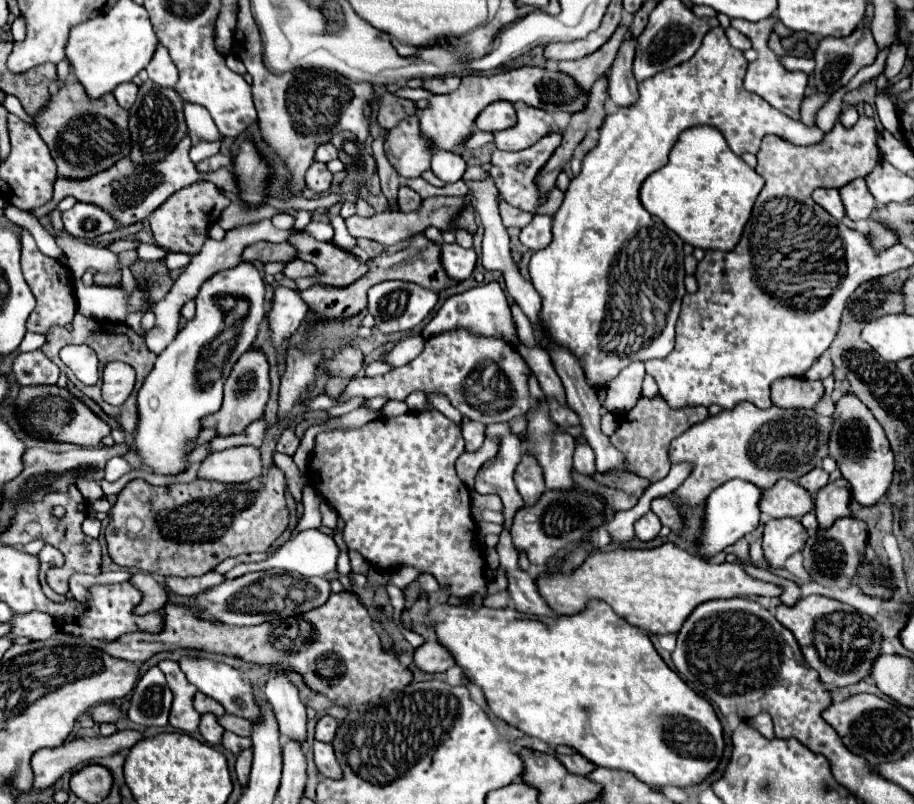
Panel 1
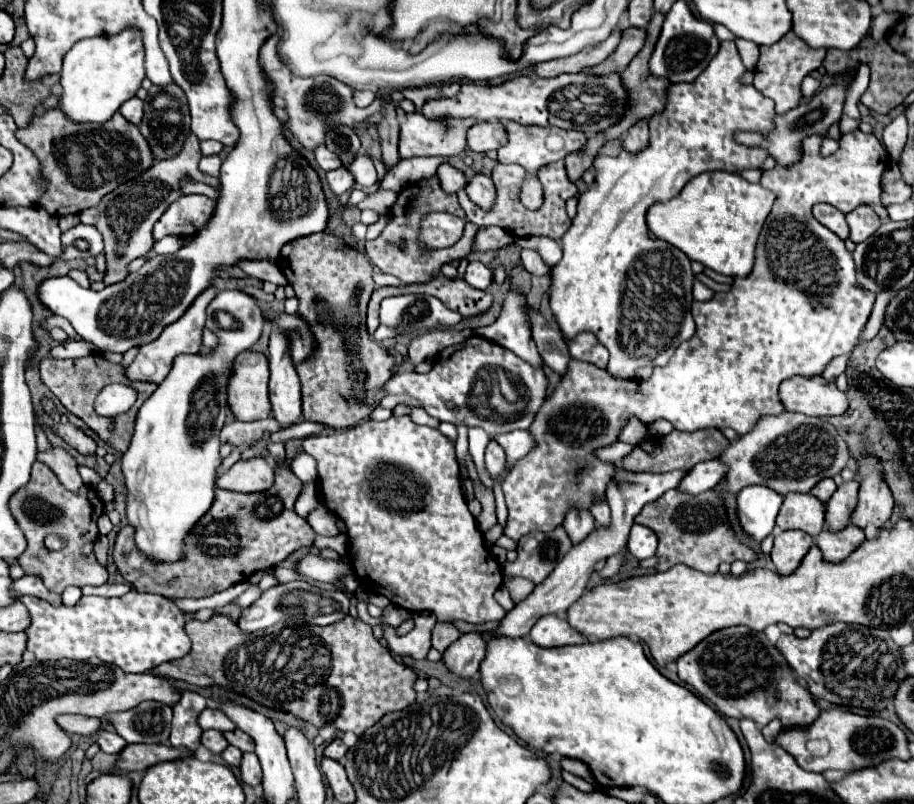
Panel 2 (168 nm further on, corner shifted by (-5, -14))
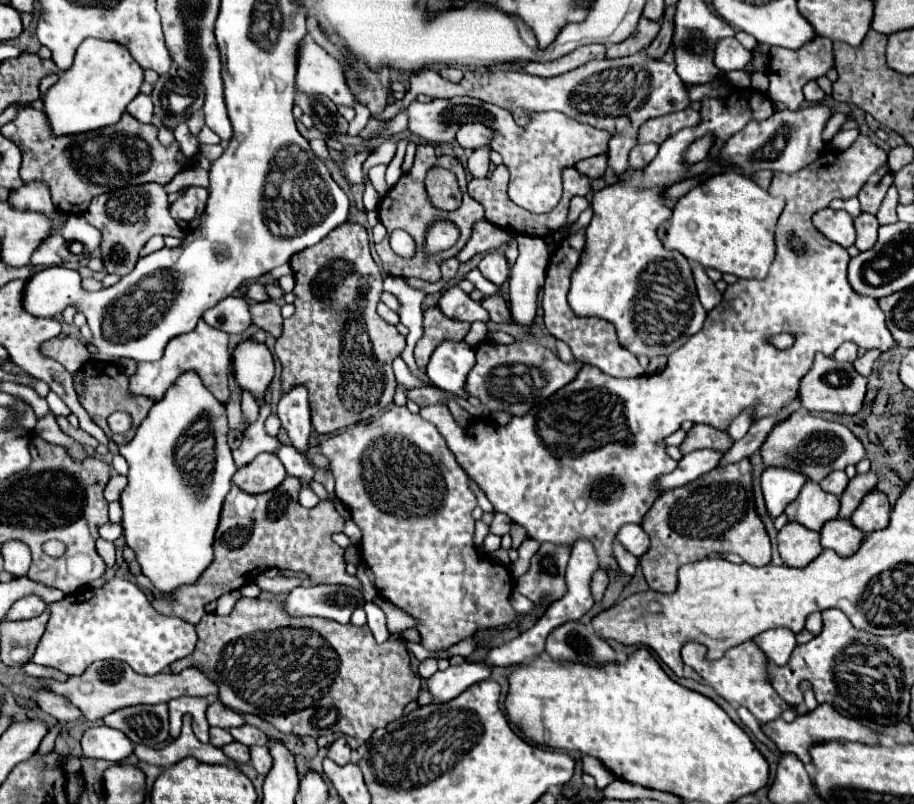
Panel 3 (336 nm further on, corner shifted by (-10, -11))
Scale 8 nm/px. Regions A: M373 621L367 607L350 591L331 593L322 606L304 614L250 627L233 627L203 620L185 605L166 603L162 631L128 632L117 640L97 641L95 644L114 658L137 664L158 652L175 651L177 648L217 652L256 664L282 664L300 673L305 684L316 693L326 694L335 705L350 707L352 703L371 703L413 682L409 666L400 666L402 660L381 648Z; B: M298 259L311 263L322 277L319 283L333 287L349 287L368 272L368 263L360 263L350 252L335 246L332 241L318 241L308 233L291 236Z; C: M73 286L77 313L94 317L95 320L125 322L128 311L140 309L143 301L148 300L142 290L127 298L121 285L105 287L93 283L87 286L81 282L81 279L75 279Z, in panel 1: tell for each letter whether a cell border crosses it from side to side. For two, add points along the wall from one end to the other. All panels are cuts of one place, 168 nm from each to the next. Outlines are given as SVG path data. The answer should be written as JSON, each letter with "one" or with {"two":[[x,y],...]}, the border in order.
{"A":"one","B":"one","C":"one"}

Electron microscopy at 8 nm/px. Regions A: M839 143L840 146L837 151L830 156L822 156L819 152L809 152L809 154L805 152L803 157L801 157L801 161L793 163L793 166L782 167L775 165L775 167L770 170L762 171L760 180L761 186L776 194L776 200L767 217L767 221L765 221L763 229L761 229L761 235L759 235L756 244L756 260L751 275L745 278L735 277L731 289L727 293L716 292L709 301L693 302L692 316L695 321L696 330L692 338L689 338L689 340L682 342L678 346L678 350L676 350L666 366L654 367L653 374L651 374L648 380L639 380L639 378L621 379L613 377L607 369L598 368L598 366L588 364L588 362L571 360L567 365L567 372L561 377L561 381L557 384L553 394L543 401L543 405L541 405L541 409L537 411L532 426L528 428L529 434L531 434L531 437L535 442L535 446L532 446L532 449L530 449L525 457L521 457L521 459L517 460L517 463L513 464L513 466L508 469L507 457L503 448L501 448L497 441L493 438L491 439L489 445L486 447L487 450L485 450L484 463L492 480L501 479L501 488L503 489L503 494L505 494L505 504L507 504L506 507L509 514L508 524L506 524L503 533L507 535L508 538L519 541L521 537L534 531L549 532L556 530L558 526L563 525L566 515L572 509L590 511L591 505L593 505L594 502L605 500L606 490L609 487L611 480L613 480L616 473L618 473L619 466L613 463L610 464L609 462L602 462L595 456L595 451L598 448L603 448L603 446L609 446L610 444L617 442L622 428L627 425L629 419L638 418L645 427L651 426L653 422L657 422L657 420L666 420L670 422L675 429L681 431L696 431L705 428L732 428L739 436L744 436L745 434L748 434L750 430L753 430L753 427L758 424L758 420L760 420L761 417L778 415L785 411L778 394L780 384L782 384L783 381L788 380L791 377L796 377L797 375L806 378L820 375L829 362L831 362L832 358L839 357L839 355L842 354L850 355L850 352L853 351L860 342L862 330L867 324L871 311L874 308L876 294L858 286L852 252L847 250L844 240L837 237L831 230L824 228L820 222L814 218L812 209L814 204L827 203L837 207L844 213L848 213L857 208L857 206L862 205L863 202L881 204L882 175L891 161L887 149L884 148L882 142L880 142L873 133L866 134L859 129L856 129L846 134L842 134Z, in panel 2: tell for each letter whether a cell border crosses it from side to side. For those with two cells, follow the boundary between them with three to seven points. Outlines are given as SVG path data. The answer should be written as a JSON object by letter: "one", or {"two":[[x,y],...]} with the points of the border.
{"A":"one"}

